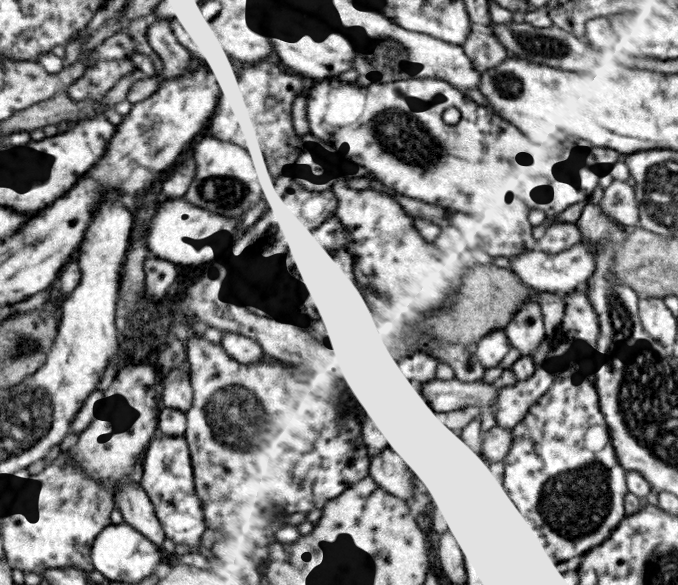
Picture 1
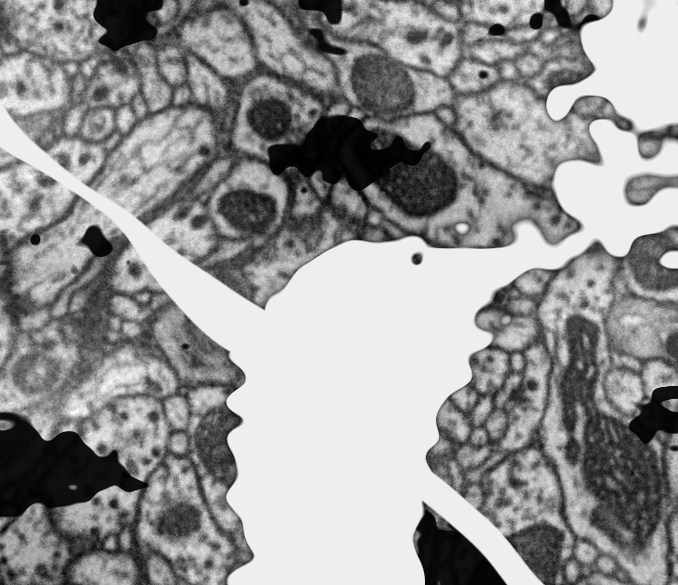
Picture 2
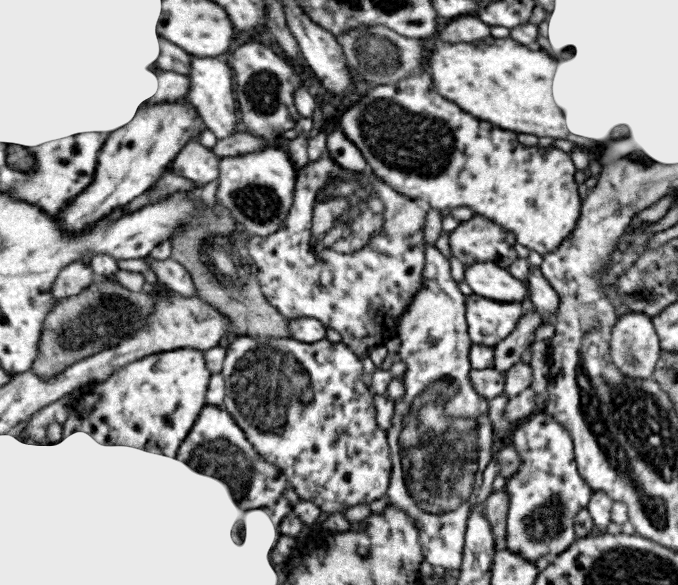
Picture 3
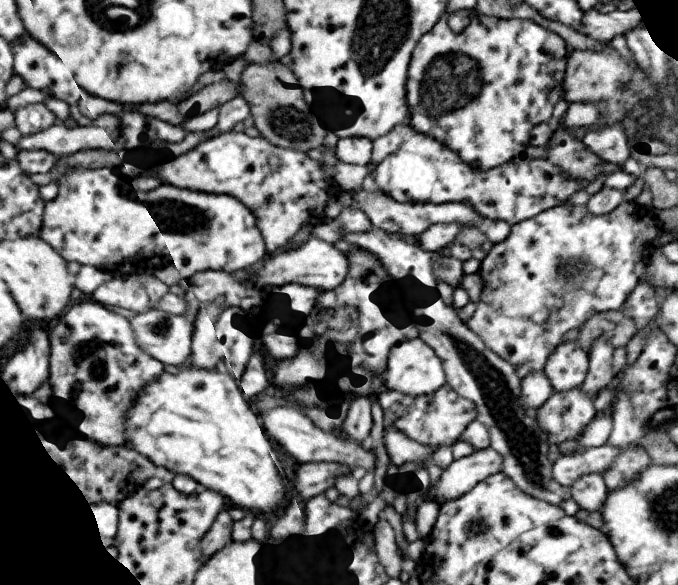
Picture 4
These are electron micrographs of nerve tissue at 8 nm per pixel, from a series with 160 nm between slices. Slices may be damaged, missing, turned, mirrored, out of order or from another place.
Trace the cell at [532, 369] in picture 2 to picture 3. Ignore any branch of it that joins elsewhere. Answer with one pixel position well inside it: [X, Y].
[544, 298]

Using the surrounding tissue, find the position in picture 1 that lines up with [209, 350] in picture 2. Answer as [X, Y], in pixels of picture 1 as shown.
[217, 312]

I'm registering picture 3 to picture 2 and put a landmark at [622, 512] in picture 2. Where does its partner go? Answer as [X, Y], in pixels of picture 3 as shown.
[639, 464]

